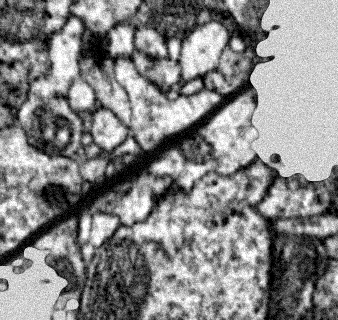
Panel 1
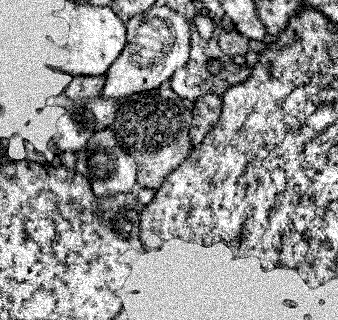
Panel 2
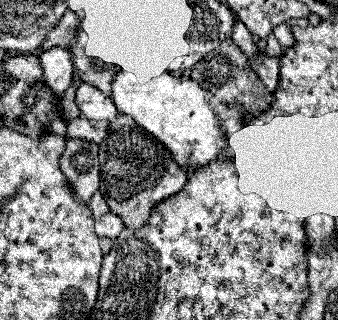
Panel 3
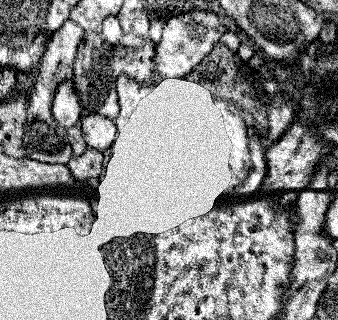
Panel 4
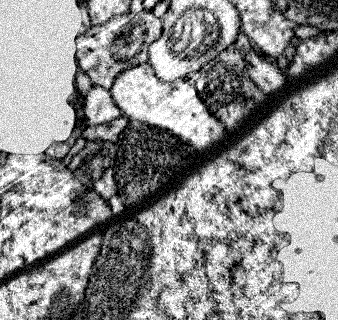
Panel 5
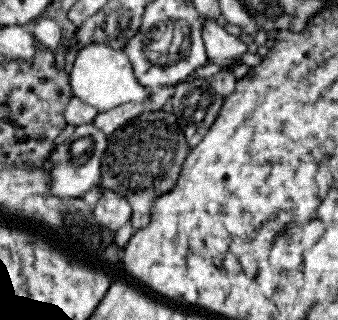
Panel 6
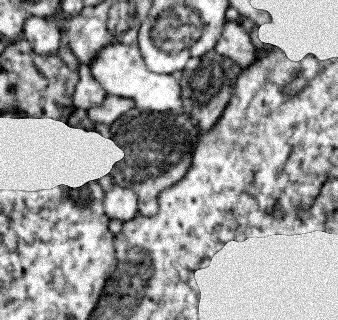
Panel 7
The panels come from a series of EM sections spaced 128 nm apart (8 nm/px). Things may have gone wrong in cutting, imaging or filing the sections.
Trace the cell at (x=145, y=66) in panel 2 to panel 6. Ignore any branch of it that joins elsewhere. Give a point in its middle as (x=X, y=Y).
(x=170, y=47)

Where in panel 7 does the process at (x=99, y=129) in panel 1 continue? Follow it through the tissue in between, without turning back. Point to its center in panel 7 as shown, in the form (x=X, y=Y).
(x=89, y=95)

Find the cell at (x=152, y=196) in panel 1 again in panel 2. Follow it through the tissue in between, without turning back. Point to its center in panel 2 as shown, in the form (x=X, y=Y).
(x=153, y=123)

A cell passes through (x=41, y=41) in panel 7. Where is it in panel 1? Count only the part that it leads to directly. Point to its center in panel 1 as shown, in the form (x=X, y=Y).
(x=82, y=98)

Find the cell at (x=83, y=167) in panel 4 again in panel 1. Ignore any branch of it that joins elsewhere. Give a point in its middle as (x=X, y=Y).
(x=91, y=171)

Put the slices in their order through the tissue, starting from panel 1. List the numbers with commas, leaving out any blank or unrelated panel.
1, 4, 3, 5, 7, 6, 2

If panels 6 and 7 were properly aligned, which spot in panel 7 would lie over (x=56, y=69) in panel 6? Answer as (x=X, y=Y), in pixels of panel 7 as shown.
(x=64, y=46)

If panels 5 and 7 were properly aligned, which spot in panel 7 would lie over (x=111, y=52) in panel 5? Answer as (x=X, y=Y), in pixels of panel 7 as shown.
(x=103, y=37)

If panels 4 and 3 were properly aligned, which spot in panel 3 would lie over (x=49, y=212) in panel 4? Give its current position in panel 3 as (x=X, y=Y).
(x=44, y=237)

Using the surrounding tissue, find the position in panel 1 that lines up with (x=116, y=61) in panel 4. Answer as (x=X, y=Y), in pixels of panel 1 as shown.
(x=128, y=60)

